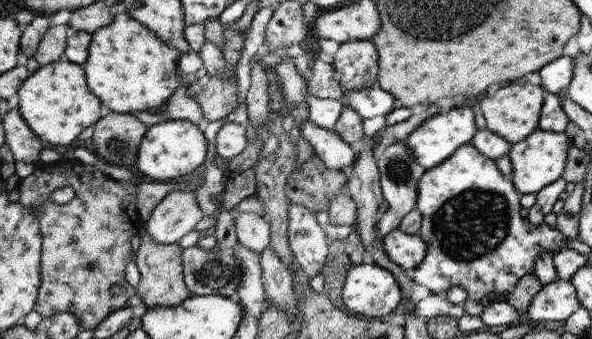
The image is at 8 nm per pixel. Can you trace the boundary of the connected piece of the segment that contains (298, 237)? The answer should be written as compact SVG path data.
M287 199L289 204L289 236L290 249L294 260L309 278L313 278L325 268L328 257L328 238L324 227L319 225L317 218L307 208L299 208L297 203Z

